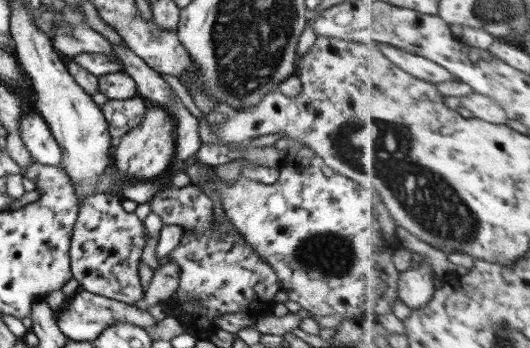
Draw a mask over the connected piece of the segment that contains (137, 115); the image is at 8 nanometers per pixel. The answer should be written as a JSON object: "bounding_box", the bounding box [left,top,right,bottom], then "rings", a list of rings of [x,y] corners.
{"bounding_box":[100,96,146,142],"rings":[[[140,96],[133,97],[127,100],[108,100],[100,110],[104,113],[106,120],[108,122],[112,119],[112,114],[120,114],[126,122],[126,126],[121,130],[117,130],[114,126],[108,126],[113,142],[120,140],[124,133],[130,131],[132,128],[138,126],[142,123],[144,115],[146,114],[146,104],[145,99]]]}

